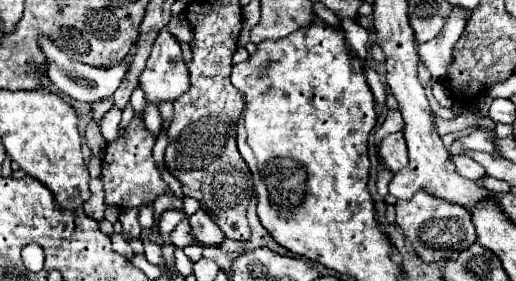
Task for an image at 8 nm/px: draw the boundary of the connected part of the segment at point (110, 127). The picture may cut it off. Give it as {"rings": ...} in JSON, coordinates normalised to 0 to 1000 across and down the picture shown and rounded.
{"rings":[[[207,402],[207,409],[196,423],[192,459],[196,459],[196,480],[200,480],[200,495],[207,502],[207,516],[211,516],[211,509],[223,509],[223,495],[227,495],[227,459],[231,459],[231,431],[211,431],[211,402]]]}

